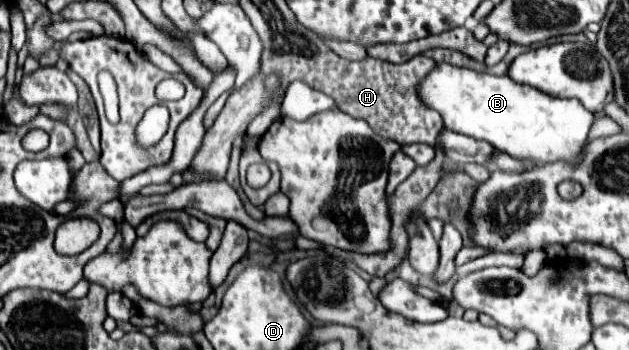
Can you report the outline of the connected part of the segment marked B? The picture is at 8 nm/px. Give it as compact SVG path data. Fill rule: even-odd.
M446 62L436 64L436 68L430 70L420 80L420 84L416 86L416 92L422 100L422 104L426 104L426 108L432 108L442 116L444 128L458 132L458 134L472 136L476 140L486 140L494 148L504 150L518 160L534 160L540 164L552 164L556 160L576 162L580 150L586 146L586 136L594 122L592 112L588 112L574 98L554 98L532 86L516 84L508 76L494 76L488 72L458 68L458 66L452 66Z

